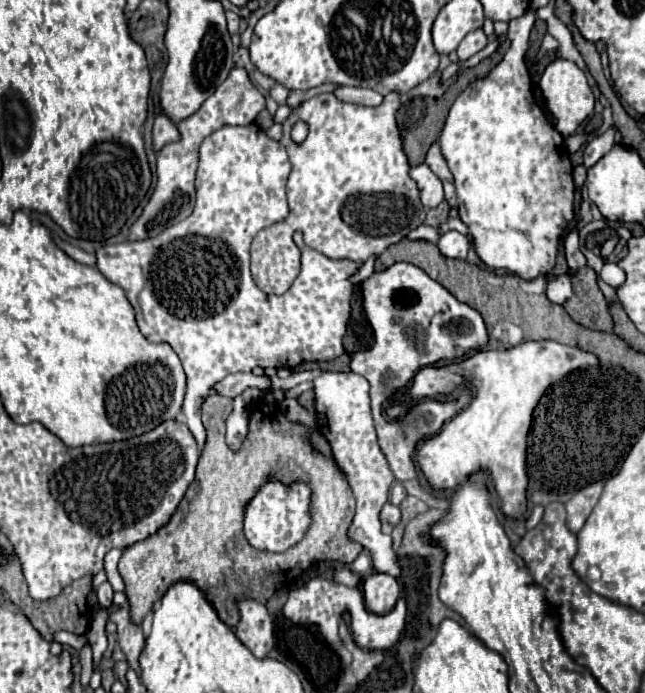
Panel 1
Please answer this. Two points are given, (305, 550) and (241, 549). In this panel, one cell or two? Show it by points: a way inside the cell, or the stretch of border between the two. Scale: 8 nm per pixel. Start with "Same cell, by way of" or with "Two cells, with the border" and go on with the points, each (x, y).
Same cell, by way of (291, 560)

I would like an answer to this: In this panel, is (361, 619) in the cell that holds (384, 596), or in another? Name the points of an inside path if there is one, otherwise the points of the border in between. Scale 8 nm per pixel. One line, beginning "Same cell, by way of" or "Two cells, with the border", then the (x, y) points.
Two cells, with the border (364, 601), (368, 611), (378, 615), (385, 615), (394, 608), (398, 599), (402, 596)

